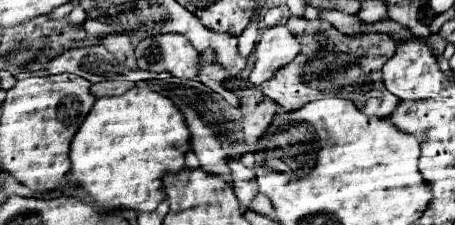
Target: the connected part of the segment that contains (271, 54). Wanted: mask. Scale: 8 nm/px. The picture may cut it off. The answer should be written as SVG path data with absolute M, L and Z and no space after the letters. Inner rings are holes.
M267 28L261 42L255 48L255 68L249 76L253 86L261 86L271 80L275 72L287 66L301 52L301 44L287 28Z

